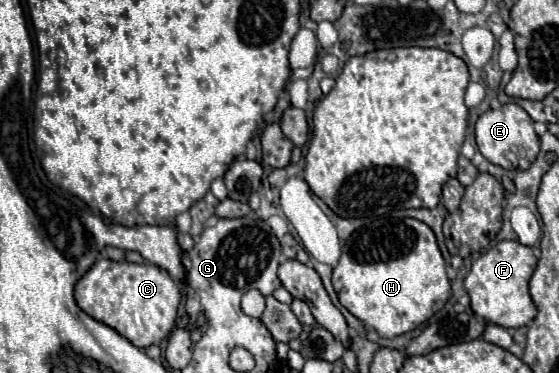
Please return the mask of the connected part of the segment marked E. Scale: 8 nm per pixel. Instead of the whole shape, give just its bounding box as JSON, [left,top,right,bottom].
[476,104,540,168]

